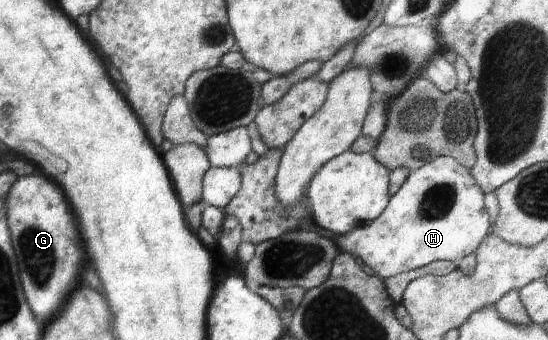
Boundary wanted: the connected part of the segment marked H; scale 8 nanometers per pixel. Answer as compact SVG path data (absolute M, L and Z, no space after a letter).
M440 155L440 156L437 156L433 161L428 161L426 165L421 166L419 169L409 171L408 178L406 178L406 180L404 181L404 184L402 184L402 186L400 186L400 188L396 191L396 194L393 194L390 197L390 202L389 202L389 205L387 206L387 208L384 209L384 212L382 214L380 214L379 217L376 217L375 220L372 221L370 224L364 225L363 227L360 227L358 229L351 230L350 233L346 233L346 234L343 234L343 235L330 234L330 236L332 236L332 237L336 236L335 244L336 244L336 246L338 246L340 252L347 252L347 253L350 253L351 255L360 256L360 258L368 266L370 266L370 268L372 268L374 274L378 274L379 277L385 278L385 280L386 280L387 278L395 277L397 274L405 273L405 272L408 272L408 271L411 271L411 270L414 270L414 269L419 269L420 267L430 265L430 264L434 264L437 261L458 262L462 258L464 258L464 256L468 256L468 254L472 254L472 252L475 252L475 250L479 248L479 246L482 244L482 242L484 240L486 240L486 238L487 238L487 236L489 235L490 232L492 232L492 222L491 222L491 219L490 219L490 209L486 205L486 195L483 193L483 189L479 186L479 183L477 183L475 181L475 177L471 174L471 171L468 170L468 168L465 167L463 165L463 163L461 163L459 160L457 160L455 158L452 158L451 156Z

